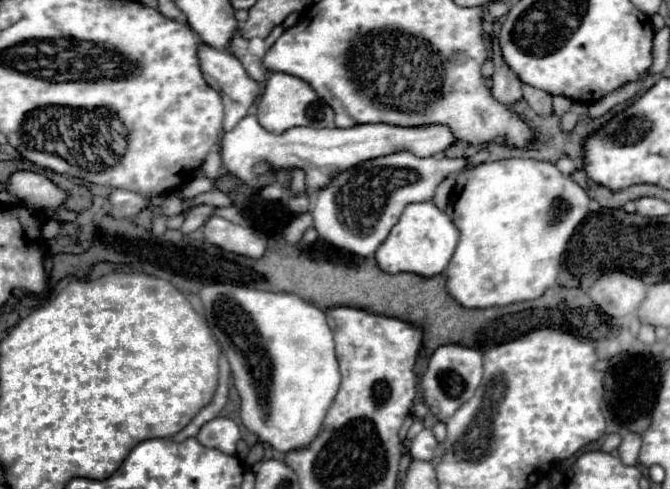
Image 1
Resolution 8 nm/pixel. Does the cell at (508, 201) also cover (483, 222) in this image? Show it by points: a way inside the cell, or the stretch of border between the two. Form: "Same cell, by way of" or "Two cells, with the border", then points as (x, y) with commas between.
Same cell, by way of (497, 214)

